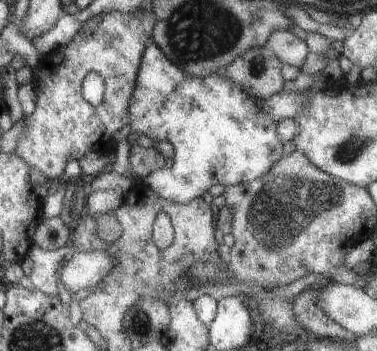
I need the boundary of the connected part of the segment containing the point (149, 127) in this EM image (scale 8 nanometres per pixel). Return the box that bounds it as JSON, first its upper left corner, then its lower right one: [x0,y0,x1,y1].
[128,44,284,203]

